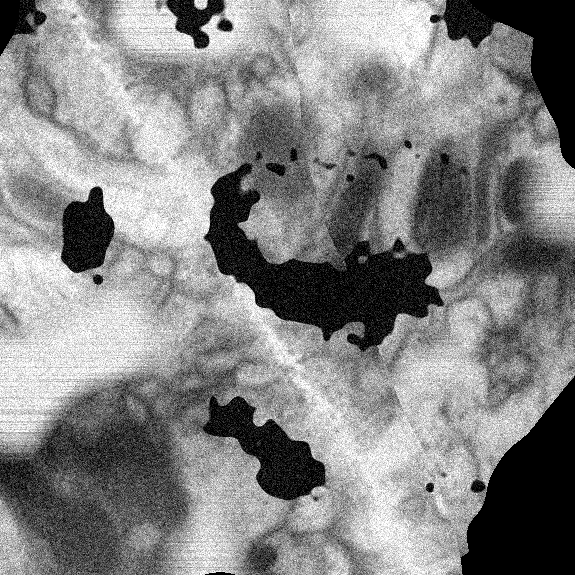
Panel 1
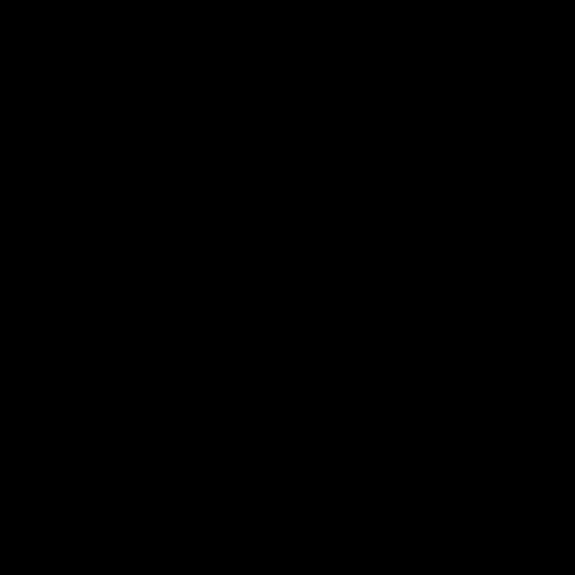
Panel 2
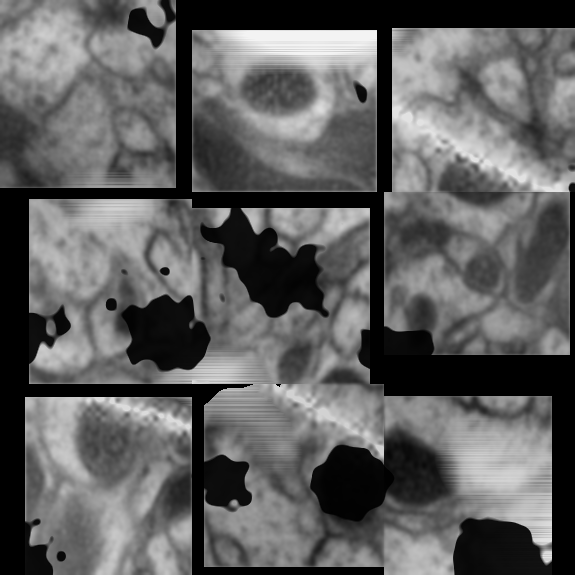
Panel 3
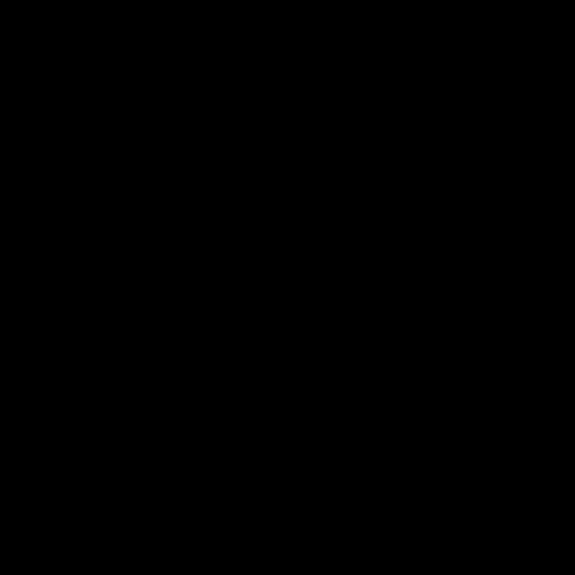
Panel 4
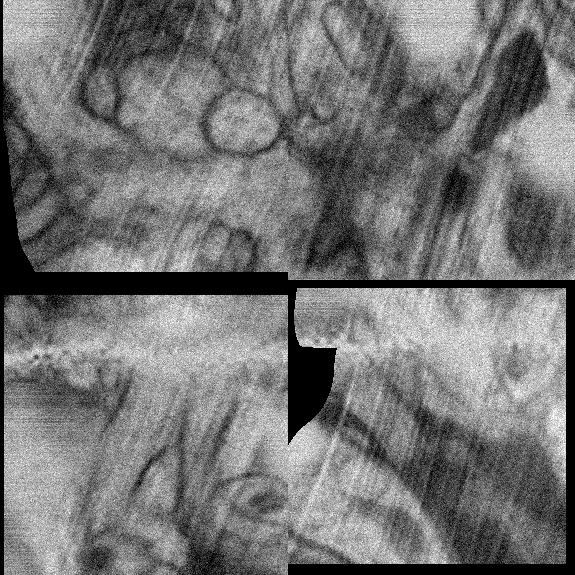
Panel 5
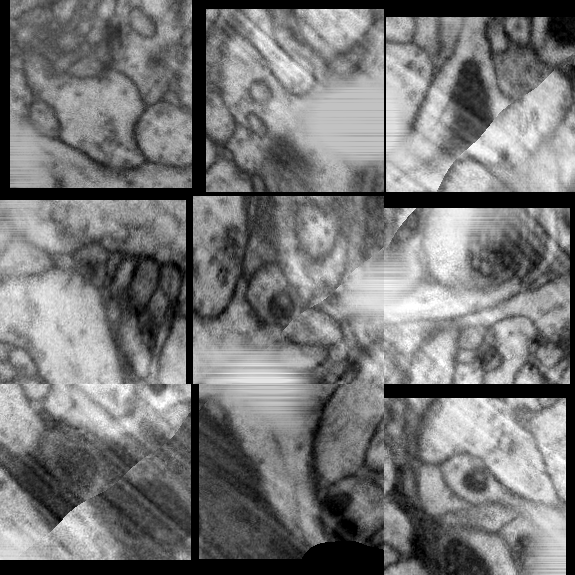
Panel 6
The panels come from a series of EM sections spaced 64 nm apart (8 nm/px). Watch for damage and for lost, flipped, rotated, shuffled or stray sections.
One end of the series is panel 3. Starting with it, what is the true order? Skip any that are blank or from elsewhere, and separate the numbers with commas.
3, 1, 6, 5

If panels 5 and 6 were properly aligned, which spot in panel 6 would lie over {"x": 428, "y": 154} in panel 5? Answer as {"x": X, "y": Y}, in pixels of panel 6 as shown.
{"x": 366, "y": 187}

